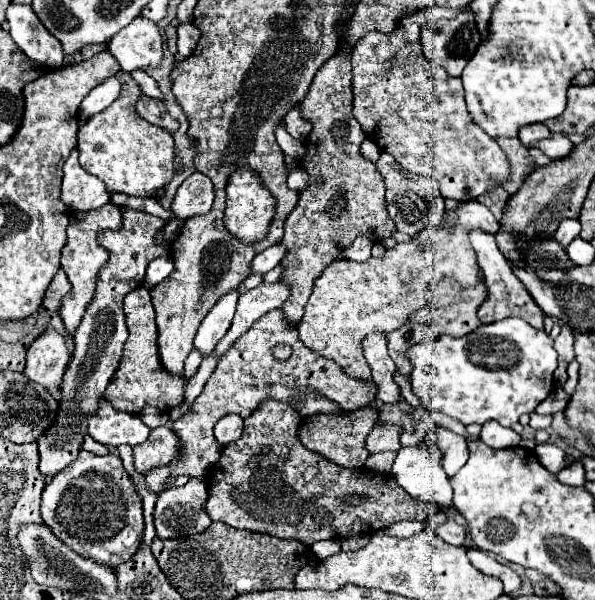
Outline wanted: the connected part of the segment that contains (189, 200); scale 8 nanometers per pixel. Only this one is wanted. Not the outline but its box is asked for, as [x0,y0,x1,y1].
[172,172,214,218]

